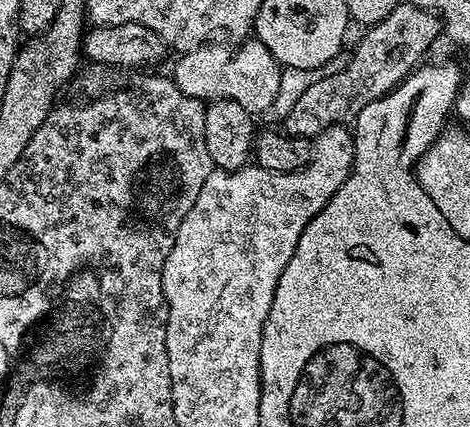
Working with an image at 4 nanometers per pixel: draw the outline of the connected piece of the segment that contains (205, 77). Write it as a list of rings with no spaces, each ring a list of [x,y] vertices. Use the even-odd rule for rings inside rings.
[[[254,38],[244,39],[240,43],[244,44],[235,49],[219,43],[208,42],[192,52],[182,53],[173,71],[175,85],[185,94],[204,102],[229,98],[252,114],[265,111],[278,98],[279,87],[283,84],[284,73],[273,54],[269,54],[266,46]]]

